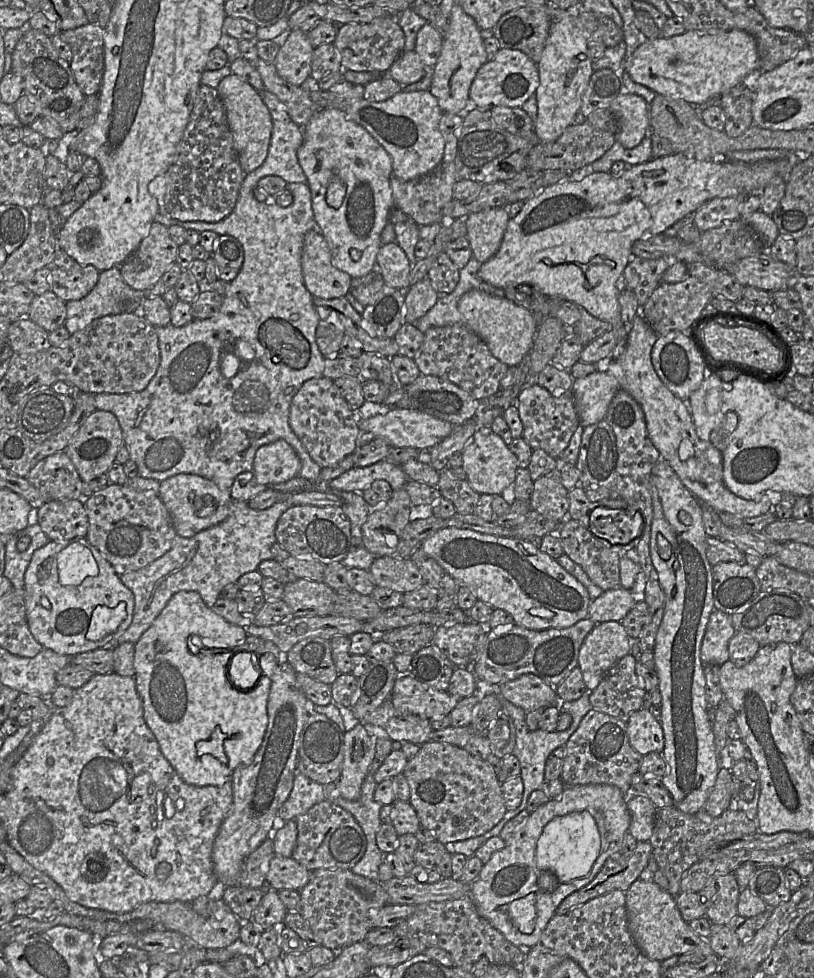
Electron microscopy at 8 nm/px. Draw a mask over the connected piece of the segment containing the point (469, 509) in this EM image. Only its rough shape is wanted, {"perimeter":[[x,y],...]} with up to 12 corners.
{"perimeter":[[439,470],[437,488],[458,514],[472,514],[480,495],[468,480]]}

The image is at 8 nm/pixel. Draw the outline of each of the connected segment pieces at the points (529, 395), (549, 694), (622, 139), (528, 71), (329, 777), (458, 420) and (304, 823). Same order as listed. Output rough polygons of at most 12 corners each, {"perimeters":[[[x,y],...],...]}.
{"perimeters":[[[534,384],[515,404],[523,439],[557,459],[580,425],[572,390]],[[534,674],[499,684],[506,700],[526,712],[557,700],[555,687]],[[620,93],[610,107],[617,141],[636,147],[650,130],[649,104]],[[500,48],[479,68],[470,106],[521,107],[538,86],[537,64]],[[310,713],[301,733],[297,772],[336,783],[344,727]],[[420,374],[404,387],[409,409],[454,426],[481,403],[456,384]],[[327,799],[293,820],[291,858],[310,871],[351,870],[366,837]]]}

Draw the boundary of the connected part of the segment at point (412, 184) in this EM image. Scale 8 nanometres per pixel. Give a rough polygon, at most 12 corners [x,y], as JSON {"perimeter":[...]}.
{"perimeter":[[443,114],[440,164],[391,177],[394,208],[419,226],[441,223],[458,180],[463,114]]}

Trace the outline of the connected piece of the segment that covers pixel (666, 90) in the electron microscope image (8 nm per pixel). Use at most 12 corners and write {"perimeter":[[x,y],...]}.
{"perimeter":[[742,30],[646,40],[632,80],[700,108],[758,70]]}

